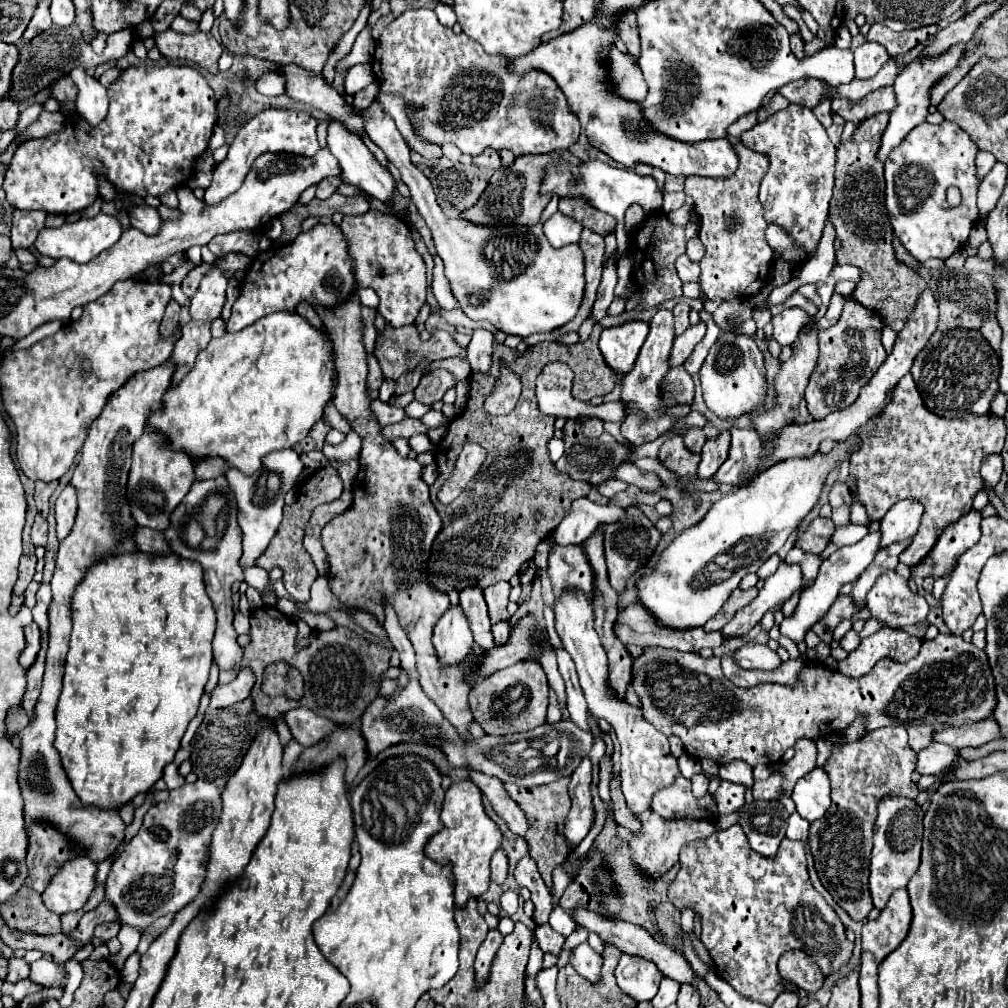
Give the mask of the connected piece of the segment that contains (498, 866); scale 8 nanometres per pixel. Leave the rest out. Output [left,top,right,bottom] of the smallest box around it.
[490,849,508,885]

